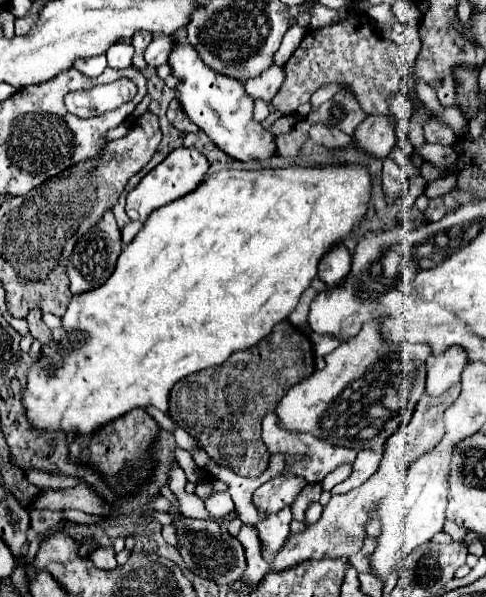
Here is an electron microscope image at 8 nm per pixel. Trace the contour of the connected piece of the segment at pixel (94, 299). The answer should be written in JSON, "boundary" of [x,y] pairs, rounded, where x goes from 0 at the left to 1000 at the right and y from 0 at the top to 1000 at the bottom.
{"boundary":[[[695,276],[695,280],[634,280],[634,283],[617,283],[617,280],[597,280],[597,283],[547,283],[547,286],[486,286],[486,283],[465,283],[453,286],[444,293],[432,293],[416,313],[407,313],[407,320],[395,320],[391,327],[379,327],[374,333],[362,333],[358,340],[346,340],[342,347],[329,347],[325,353],[317,353],[296,380],[284,387],[284,394],[276,397],[276,404],[267,410],[259,410],[259,417],[251,420],[251,427],[243,430],[239,451],[226,461],[226,467],[189,484],[177,487],[169,494],[152,494],[140,508],[136,528],[128,531],[128,551],[111,551],[107,554],[107,568],[86,578],[86,595],[82,601],[58,615],[53,621],[53,648],[45,655],[45,678],[53,688],[53,702],[62,705],[66,719],[74,722],[95,722],[95,725],[115,725],[115,722],[132,722],[140,732],[189,732],[193,722],[202,722],[210,712],[226,709],[230,702],[243,702],[247,695],[259,695],[267,685],[276,682],[296,682],[296,678],[317,678],[329,688],[337,688],[348,702],[360,710],[356,725],[362,742],[383,754],[399,769],[403,779],[414,786],[426,786],[440,799],[449,799],[453,806],[469,809],[469,826],[477,829],[481,843],[486,843],[486,856],[494,859],[494,873],[498,879],[514,879],[527,883],[531,869],[531,856],[519,853],[519,826],[547,806],[564,801],[570,792],[584,784],[584,762],[572,759],[556,765],[553,781],[535,799],[527,802],[510,802],[510,799],[494,799],[481,789],[453,782],[442,772],[403,744],[403,737],[391,730],[366,709],[350,698],[348,693],[348,668],[346,658],[350,652],[374,638],[379,631],[387,631],[391,625],[407,625],[432,615],[449,615],[457,611],[481,588],[494,585],[510,585],[519,578],[527,578],[531,571],[539,571],[568,541],[584,538],[597,521],[609,514],[621,487],[642,474],[642,467],[650,464],[654,454],[654,434],[663,434],[663,427],[691,407],[704,404],[724,384],[737,380],[741,367],[753,357],[757,337],[761,337],[761,293],[749,280],[737,276]]]}

